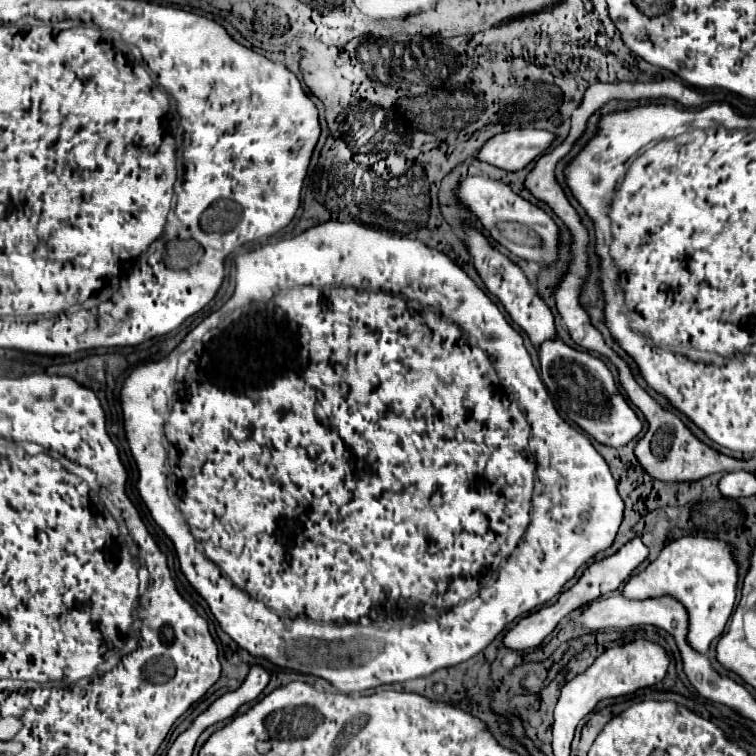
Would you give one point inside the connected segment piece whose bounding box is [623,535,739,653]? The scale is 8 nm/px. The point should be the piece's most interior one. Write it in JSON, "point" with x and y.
{"point":[702,573]}

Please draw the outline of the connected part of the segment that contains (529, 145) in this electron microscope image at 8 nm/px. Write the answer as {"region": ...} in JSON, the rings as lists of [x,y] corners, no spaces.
{"region":[[[509,129],[489,139],[477,159],[507,171],[519,171],[549,151],[555,139],[555,133],[543,129]]]}

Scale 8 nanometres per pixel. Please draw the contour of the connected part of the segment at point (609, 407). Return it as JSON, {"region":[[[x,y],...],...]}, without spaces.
{"region":[[[555,339],[545,341],[541,345],[539,361],[541,379],[549,389],[549,395],[553,397],[555,405],[587,435],[593,435],[593,439],[609,447],[623,447],[635,437],[639,437],[639,433],[643,431],[643,423],[639,421],[635,409],[631,409],[627,397],[619,393],[613,373],[599,357],[581,349],[573,349],[561,339]]]}

